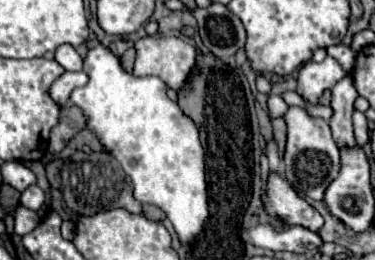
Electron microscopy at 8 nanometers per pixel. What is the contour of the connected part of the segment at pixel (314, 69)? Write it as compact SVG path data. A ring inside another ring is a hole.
M326 57L322 63L316 63L316 61L308 61L300 67L298 71L298 85L296 85L296 93L312 103L312 105L318 105L318 99L320 95L326 91L326 89L332 89L342 77L346 77L346 71L342 69L342 65L332 59L332 57Z

